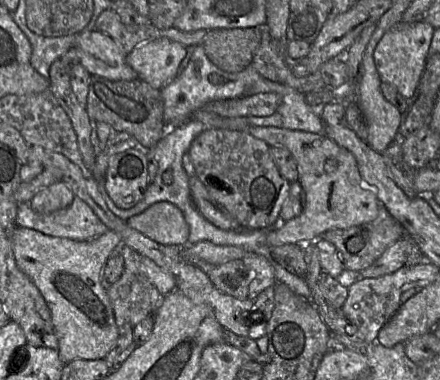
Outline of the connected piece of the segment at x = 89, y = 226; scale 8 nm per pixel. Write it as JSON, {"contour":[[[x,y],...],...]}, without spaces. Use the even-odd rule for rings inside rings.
{"contour":[[[76,196],[70,206],[48,215],[39,215],[28,202],[20,202],[17,206],[16,225],[76,241],[94,239],[108,230],[92,209]]]}

